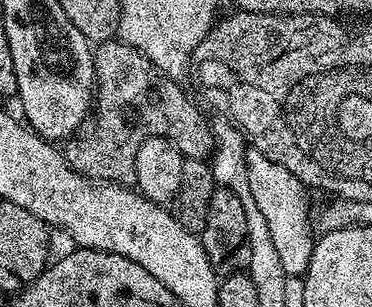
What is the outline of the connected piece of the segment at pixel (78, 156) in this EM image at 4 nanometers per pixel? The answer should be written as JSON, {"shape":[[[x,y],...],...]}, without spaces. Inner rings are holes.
{"shape":[[[120,39],[102,41],[93,49],[93,76],[95,78],[95,89],[101,92],[101,101],[93,101],[89,113],[85,117],[88,119],[89,125],[79,126],[75,132],[73,132],[72,137],[68,138],[63,145],[67,164],[69,164],[75,172],[81,173],[82,176],[87,177],[92,181],[113,182],[117,185],[130,187],[136,186],[137,176],[135,175],[135,159],[137,158],[139,147],[144,143],[144,141],[146,141],[146,139],[148,139],[148,137],[162,137],[166,141],[172,142],[173,145],[176,146],[177,150],[181,152],[182,158],[200,157],[205,159],[214,152],[215,146],[213,146],[213,133],[211,131],[212,128],[210,127],[210,124],[206,121],[202,125],[197,125],[197,121],[195,121],[195,110],[197,107],[192,104],[189,97],[183,101],[165,101],[165,93],[157,93],[157,89],[169,89],[171,88],[171,85],[161,85],[161,81],[149,81],[149,77],[145,77],[145,73],[149,73],[149,68],[153,65],[152,63],[145,65],[145,62],[148,61],[147,58],[145,58],[144,61],[137,61],[138,53],[139,50],[135,47],[131,47],[130,45],[126,45],[125,42]],[[181,111],[191,111],[191,113],[189,113],[191,117],[177,117],[177,115],[183,115]]]}

